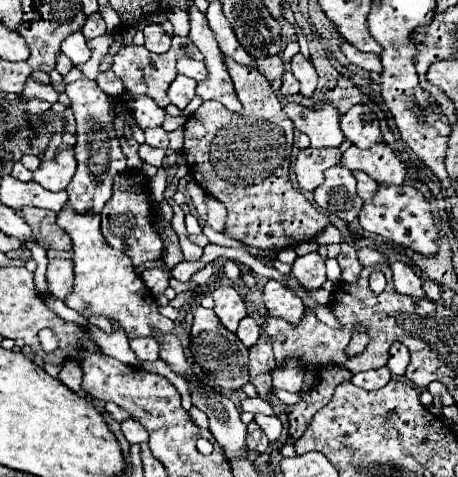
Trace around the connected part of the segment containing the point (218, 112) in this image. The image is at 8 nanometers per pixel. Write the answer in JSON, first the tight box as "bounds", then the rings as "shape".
{"bounds":[185,59,329,249],"shape":[[[225,59],[243,105],[239,113],[215,101],[203,105],[185,123],[187,167],[195,181],[227,207],[225,237],[257,249],[289,249],[311,241],[329,225],[329,215],[319,211],[299,189],[291,185],[289,155],[293,147],[293,123],[285,115],[277,93],[255,67],[243,67]]]}

